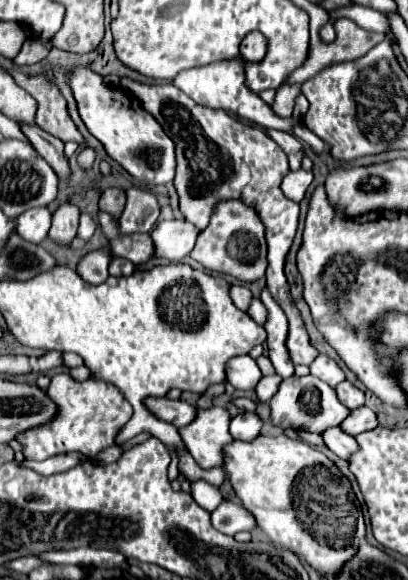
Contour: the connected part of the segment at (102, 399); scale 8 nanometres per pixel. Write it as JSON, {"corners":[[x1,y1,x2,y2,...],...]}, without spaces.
{"corners":[[59,372,51,378,47,394,57,404,59,412,47,426,29,430,17,438,23,444,23,454,27,460,47,460,69,452,81,452,95,458,101,450,115,444,115,434,133,414,133,408,129,408,125,396,121,396,113,384,105,384,105,380,89,378,85,382,77,382,67,372]]}

